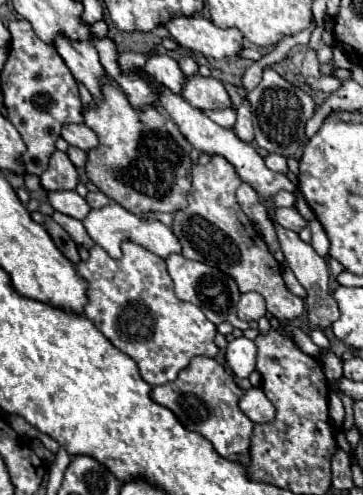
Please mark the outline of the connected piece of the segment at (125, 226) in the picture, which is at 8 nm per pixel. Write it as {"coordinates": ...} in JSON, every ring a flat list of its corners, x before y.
{"coordinates":[[109,202,101,210,91,210,85,216,83,226,87,228,87,232,95,240,95,244,105,248,105,252,109,252,109,256,113,256,113,258,121,256,121,242,123,240,133,240,135,244,145,246,147,250,151,250,159,258,169,258,171,254,181,252,181,244,177,244,177,238,173,236,173,232,169,232,169,226,165,226,157,220,141,220,139,216,121,208,117,202]]}

